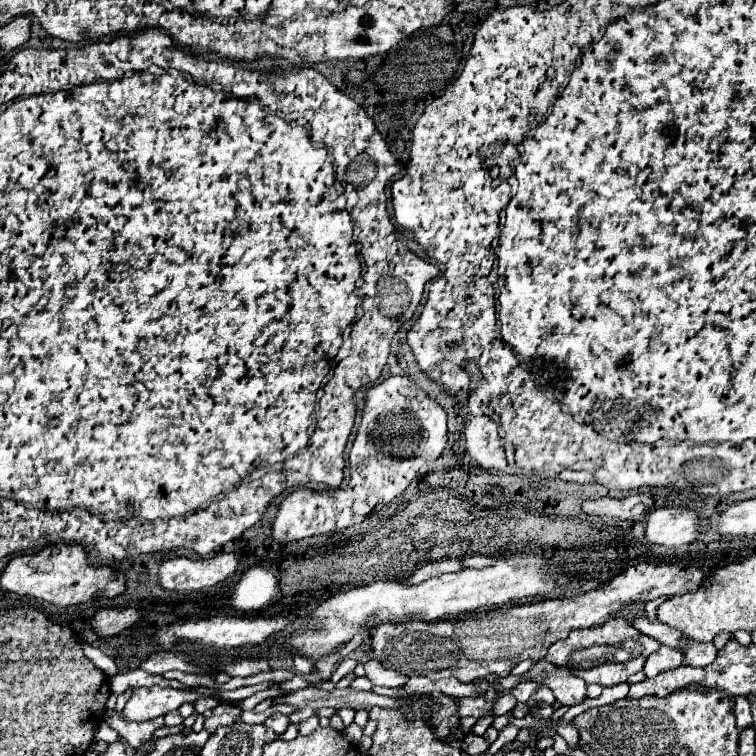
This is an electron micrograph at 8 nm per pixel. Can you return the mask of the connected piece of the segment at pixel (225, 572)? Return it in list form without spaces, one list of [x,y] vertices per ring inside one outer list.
[[[219,553],[211,559],[175,557],[159,565],[159,585],[175,591],[195,591],[217,585],[237,569],[233,553]]]

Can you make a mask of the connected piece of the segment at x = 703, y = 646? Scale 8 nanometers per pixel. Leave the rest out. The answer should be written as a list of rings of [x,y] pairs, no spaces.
[[[687,637],[681,639],[681,647],[685,647],[683,651],[683,657],[685,657],[685,663],[691,665],[691,667],[705,667],[709,663],[715,661],[717,657],[717,649],[713,643],[699,643],[699,641],[689,641]]]

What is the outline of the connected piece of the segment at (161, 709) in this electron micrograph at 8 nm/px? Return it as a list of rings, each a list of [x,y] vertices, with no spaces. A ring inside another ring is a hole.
[[[137,687],[133,697],[127,701],[123,709],[123,717],[127,721],[149,721],[169,711],[179,709],[183,703],[195,703],[201,699],[197,691],[173,689],[173,687]]]

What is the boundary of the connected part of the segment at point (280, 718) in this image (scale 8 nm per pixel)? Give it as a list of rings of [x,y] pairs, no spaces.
[[[275,713],[275,715],[271,715],[263,725],[267,725],[267,727],[271,727],[277,735],[281,735],[281,733],[285,733],[285,729],[287,729],[287,725],[289,725],[289,719],[287,719],[287,715],[281,715],[281,713]]]

